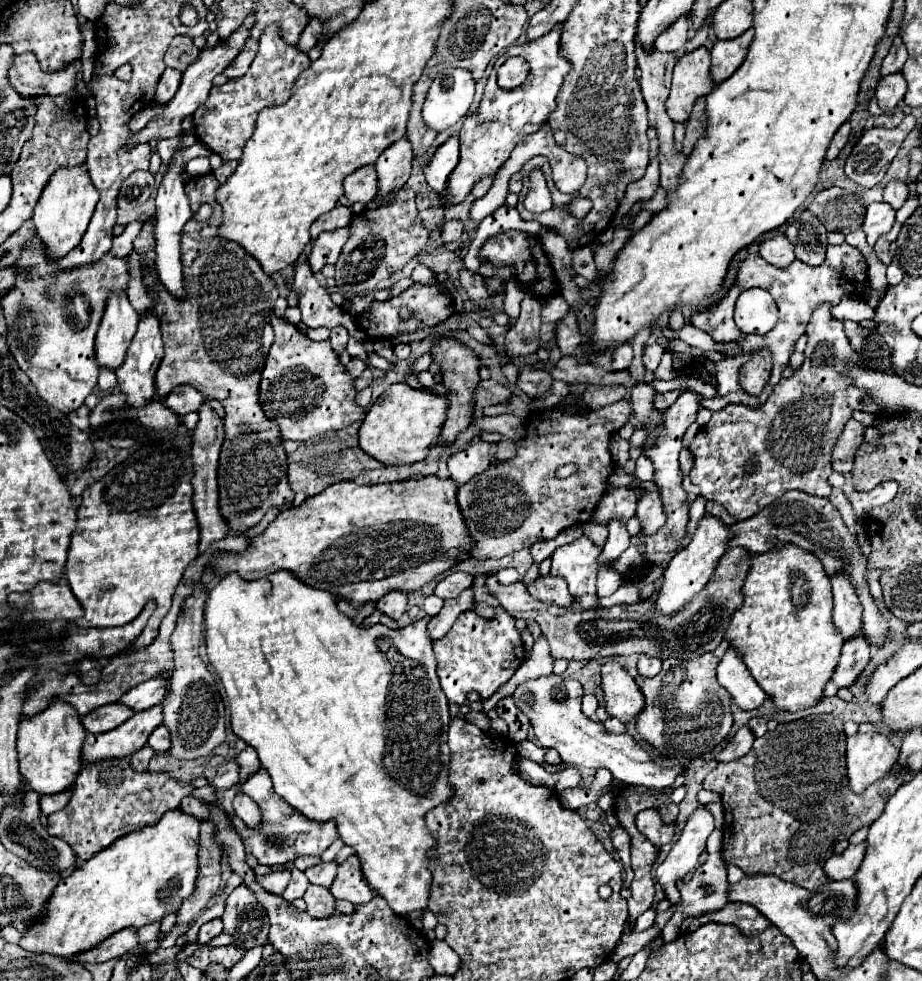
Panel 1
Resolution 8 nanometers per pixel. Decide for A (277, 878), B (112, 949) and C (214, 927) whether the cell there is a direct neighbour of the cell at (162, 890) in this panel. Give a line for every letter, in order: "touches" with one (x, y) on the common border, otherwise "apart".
A: apart
B: touches (104, 940)
C: apart

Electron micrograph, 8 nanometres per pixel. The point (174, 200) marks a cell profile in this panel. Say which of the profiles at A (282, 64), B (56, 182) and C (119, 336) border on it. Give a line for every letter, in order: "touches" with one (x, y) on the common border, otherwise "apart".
A: touches (205, 145)
B: apart
C: apart

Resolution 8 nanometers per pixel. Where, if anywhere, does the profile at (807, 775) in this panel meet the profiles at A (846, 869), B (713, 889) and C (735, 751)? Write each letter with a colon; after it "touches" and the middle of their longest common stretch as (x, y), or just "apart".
A: touches (824, 865)
B: touches (721, 847)
C: touches (741, 756)

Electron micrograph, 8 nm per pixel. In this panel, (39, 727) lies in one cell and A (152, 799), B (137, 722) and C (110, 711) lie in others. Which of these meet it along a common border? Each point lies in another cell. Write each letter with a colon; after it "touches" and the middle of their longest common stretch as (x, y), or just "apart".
A: touches (77, 776)
B: touches (81, 749)
C: touches (83, 726)

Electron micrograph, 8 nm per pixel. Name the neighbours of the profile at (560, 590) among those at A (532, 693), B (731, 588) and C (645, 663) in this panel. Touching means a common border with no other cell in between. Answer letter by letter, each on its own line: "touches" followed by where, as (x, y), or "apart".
A: apart
B: touches (547, 602)
C: apart

